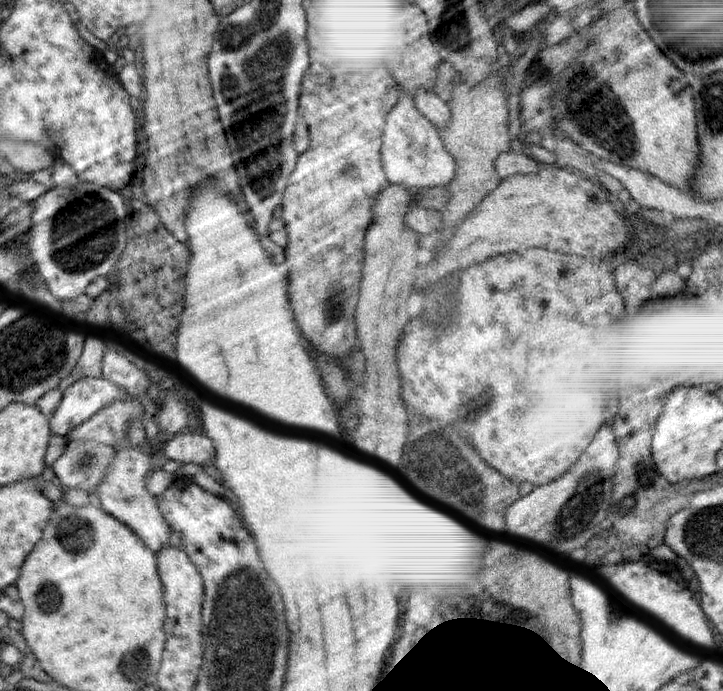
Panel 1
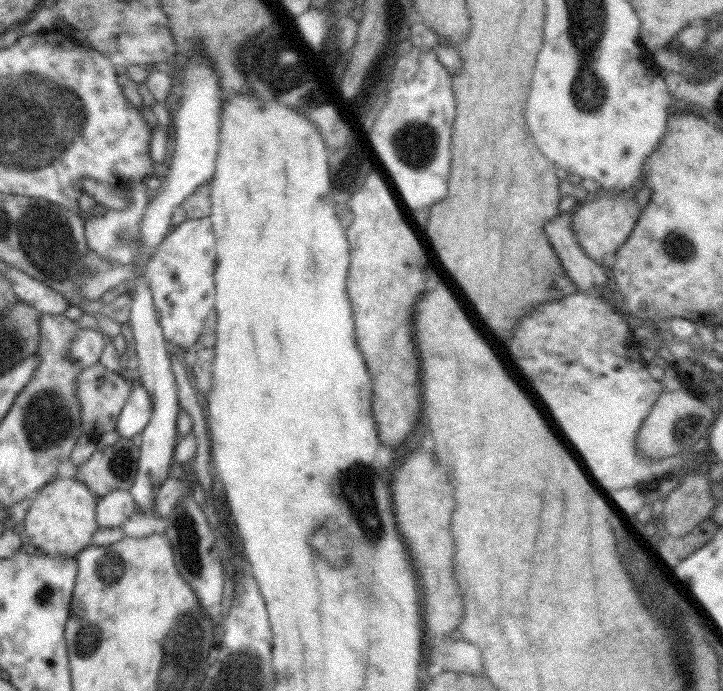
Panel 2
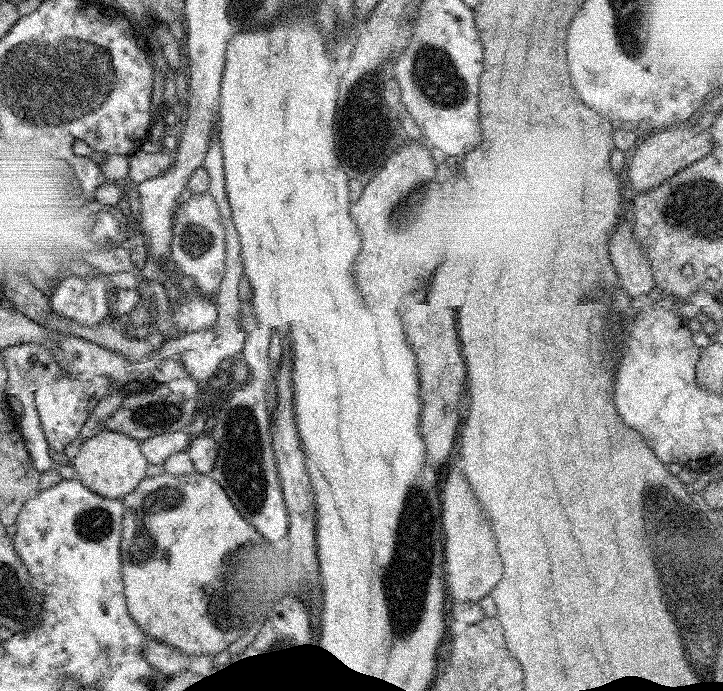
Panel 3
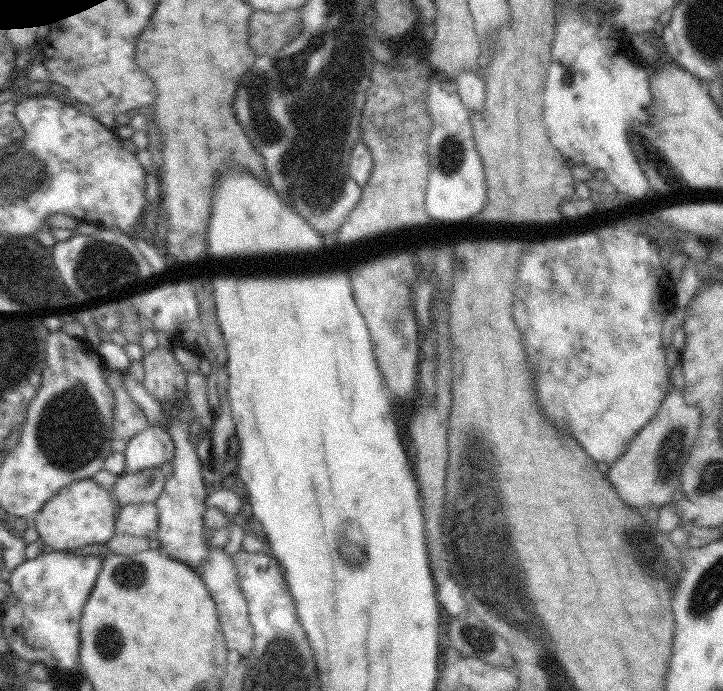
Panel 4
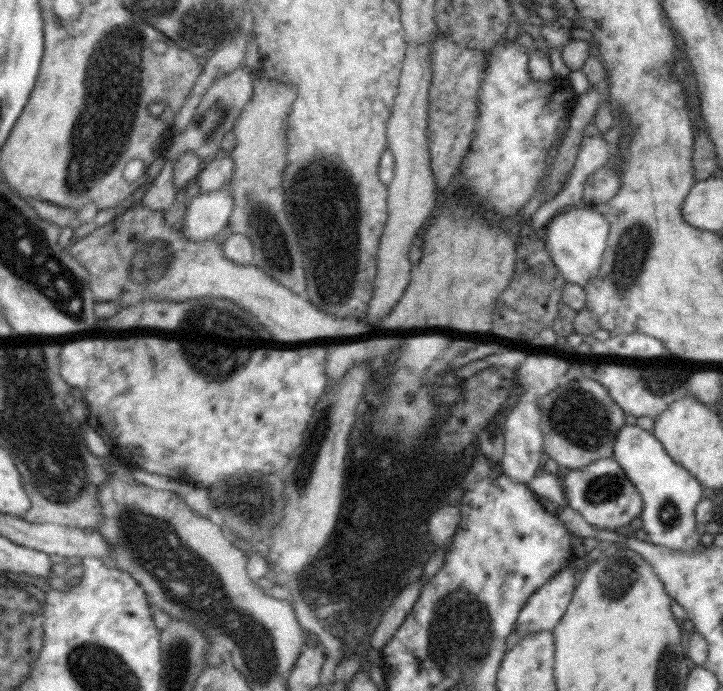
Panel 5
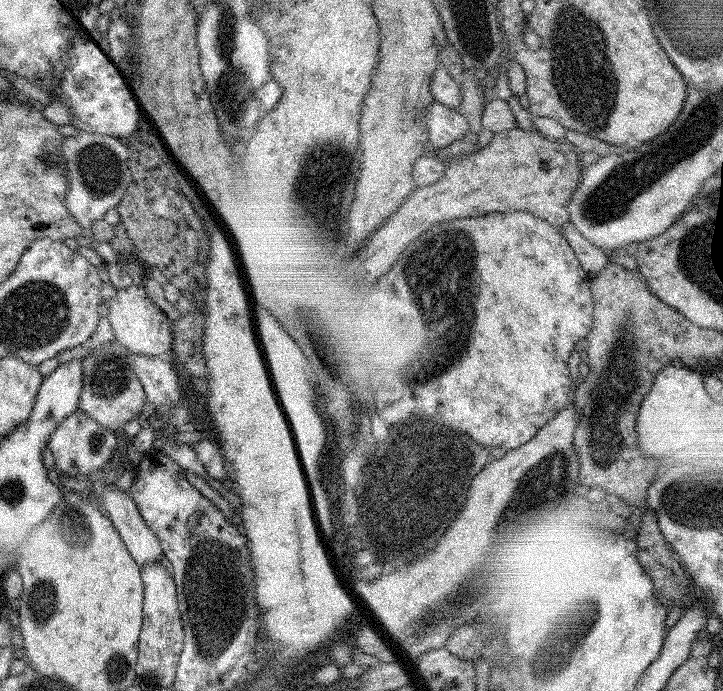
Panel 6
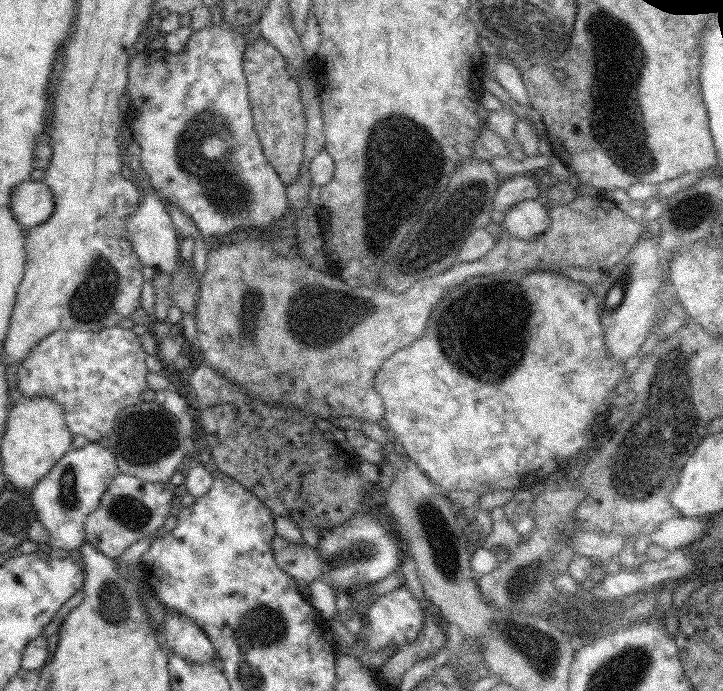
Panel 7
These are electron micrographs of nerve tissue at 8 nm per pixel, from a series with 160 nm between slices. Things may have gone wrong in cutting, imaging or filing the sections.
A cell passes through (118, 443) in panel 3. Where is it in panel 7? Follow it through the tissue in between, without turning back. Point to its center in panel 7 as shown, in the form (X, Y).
(38, 438)

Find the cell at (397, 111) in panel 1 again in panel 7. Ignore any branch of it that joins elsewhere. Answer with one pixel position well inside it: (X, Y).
(527, 221)

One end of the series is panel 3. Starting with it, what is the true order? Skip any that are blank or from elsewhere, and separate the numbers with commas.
3, 2, 4, 1, 6, 5, 7

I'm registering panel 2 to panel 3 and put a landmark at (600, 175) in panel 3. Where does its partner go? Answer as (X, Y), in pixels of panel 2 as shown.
(560, 226)

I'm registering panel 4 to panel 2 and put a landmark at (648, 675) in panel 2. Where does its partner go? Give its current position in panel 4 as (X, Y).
(670, 679)

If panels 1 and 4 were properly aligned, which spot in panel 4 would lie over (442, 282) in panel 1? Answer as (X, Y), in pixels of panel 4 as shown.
(485, 254)

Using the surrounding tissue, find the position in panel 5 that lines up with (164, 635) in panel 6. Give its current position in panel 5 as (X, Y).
(521, 681)

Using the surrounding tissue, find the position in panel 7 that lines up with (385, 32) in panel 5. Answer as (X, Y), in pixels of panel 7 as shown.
(335, 27)

